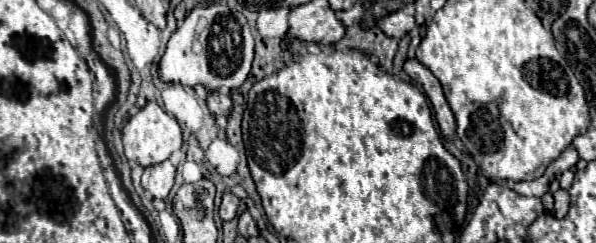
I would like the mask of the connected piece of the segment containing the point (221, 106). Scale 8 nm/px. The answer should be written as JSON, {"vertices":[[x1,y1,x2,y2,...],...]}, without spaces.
{"vertices":[[207,92,207,106,213,116,217,116,217,114,227,116,231,112,233,102,225,92]]}

